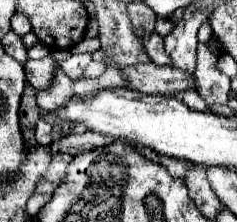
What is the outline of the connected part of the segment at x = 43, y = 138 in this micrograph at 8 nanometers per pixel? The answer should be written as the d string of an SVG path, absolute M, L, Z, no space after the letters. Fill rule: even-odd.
M44 119L38 121L38 127L36 127L36 141L40 145L50 145L52 143L52 125L46 123Z

